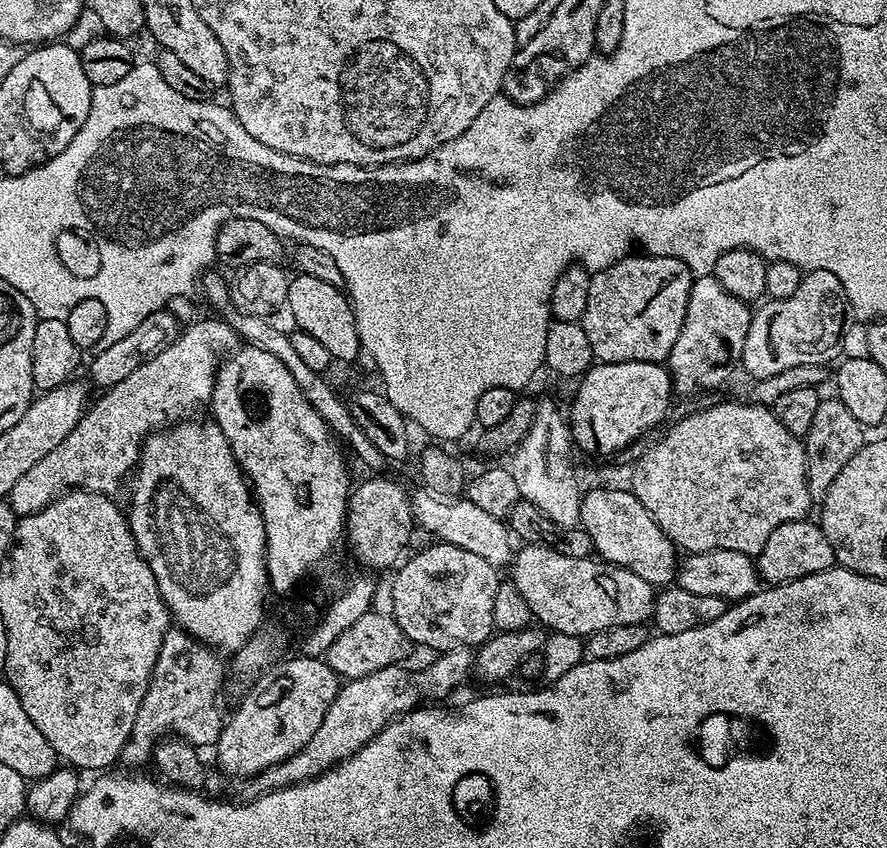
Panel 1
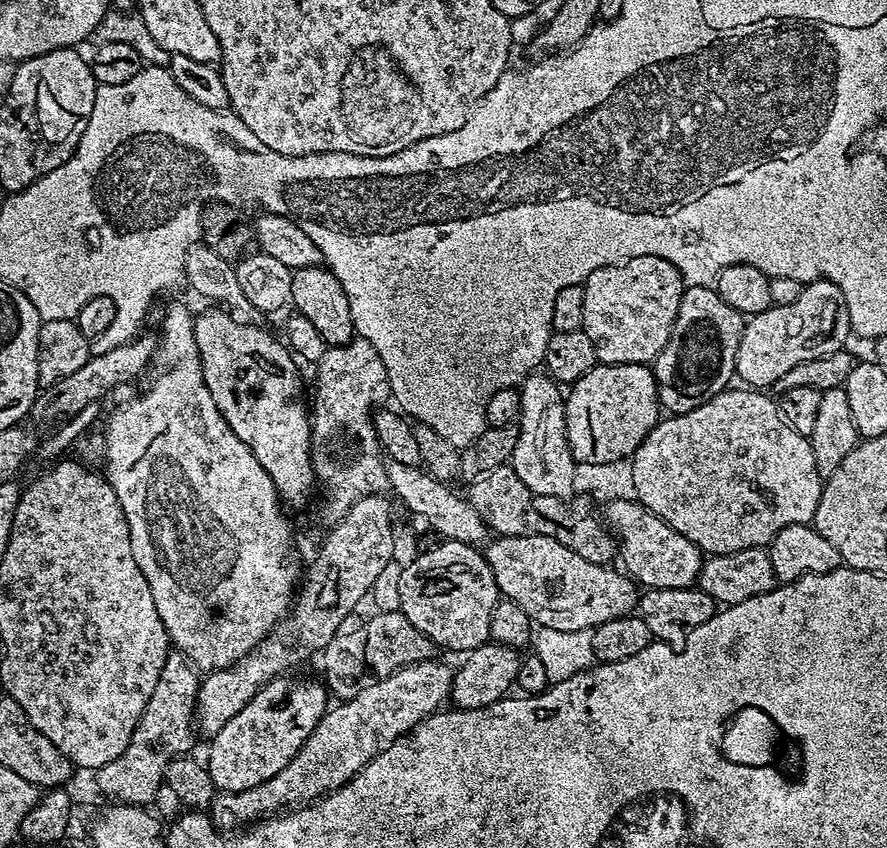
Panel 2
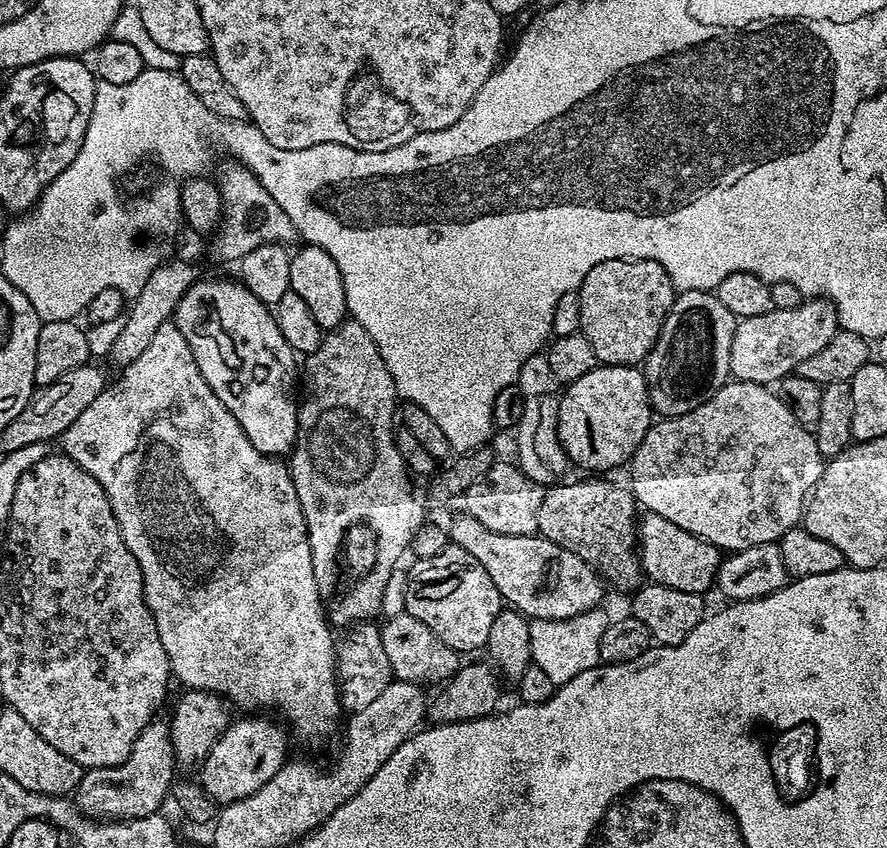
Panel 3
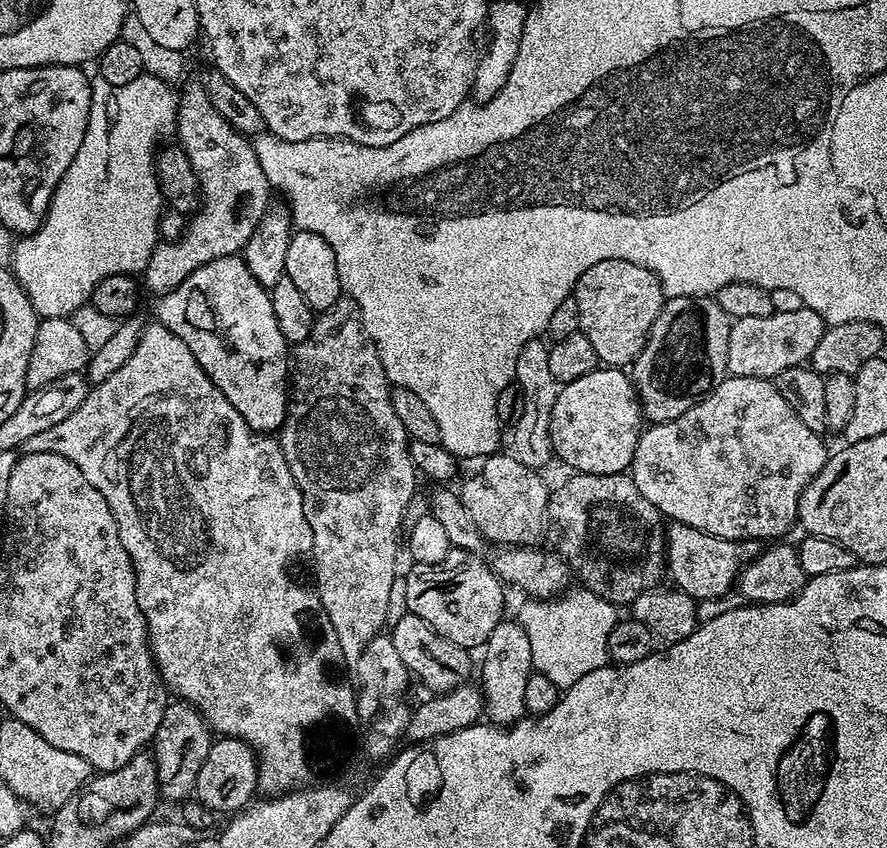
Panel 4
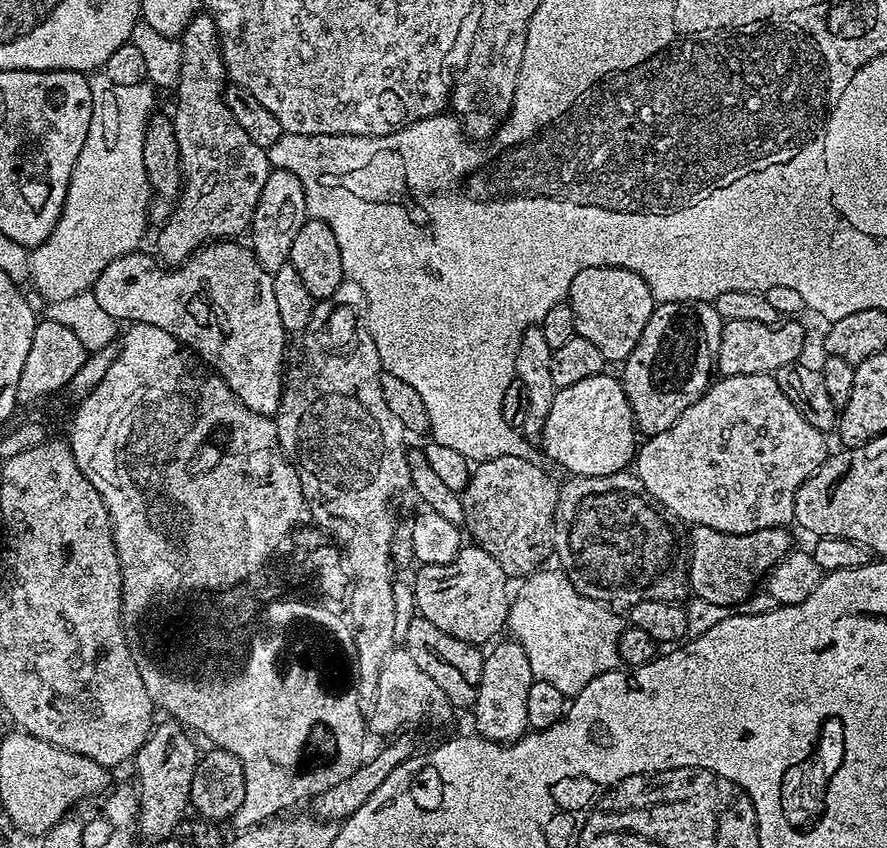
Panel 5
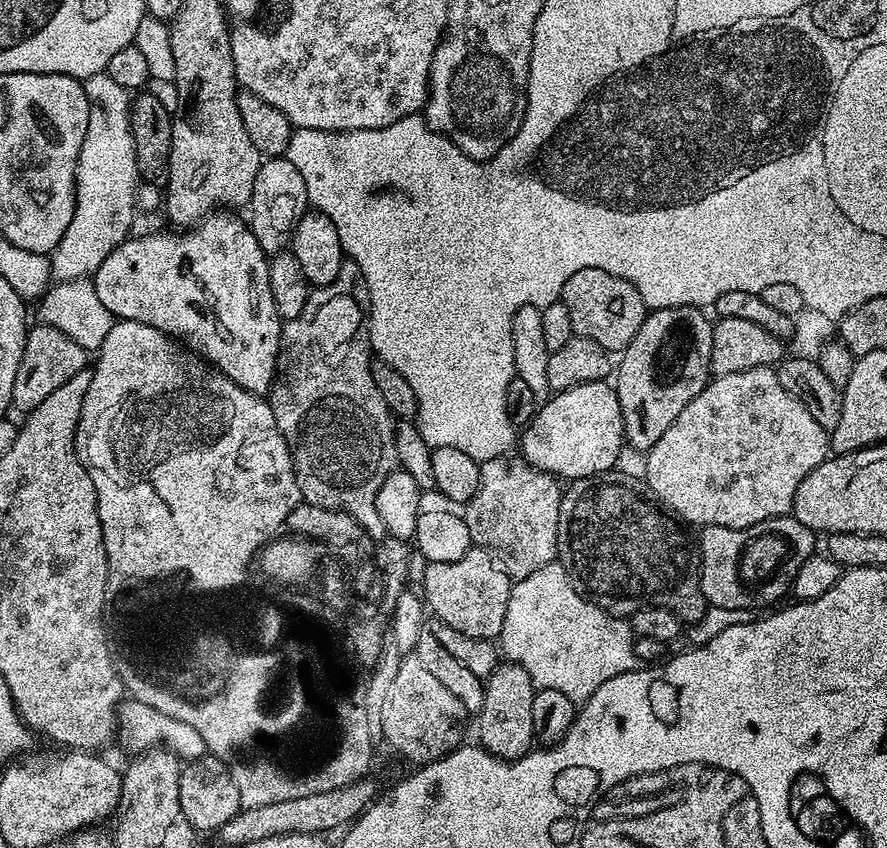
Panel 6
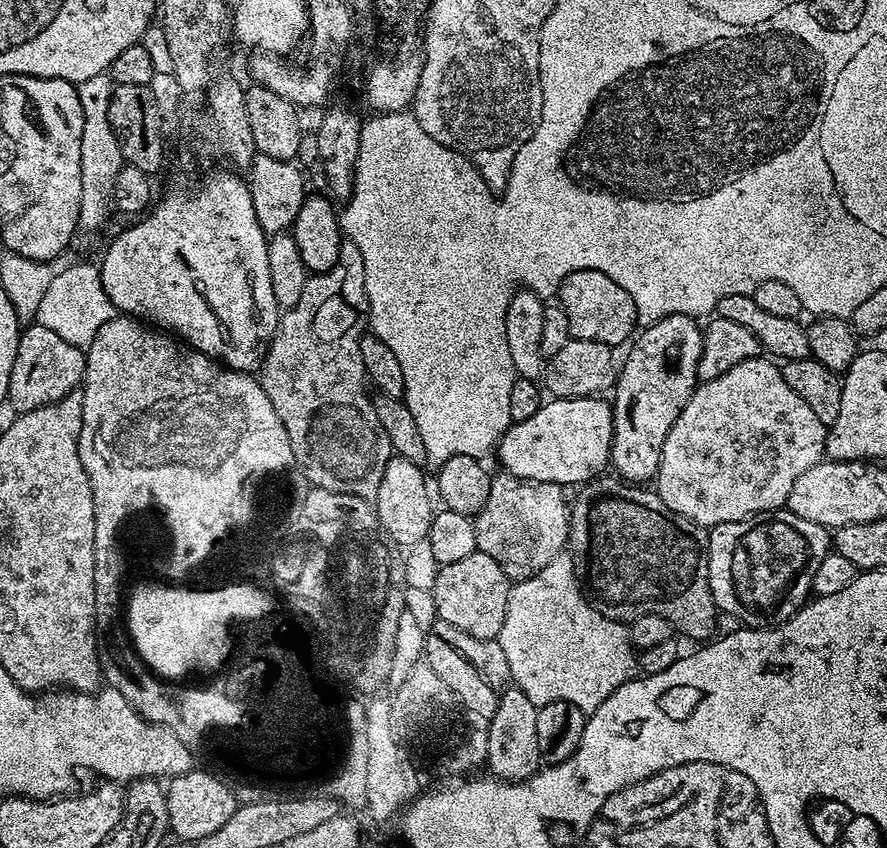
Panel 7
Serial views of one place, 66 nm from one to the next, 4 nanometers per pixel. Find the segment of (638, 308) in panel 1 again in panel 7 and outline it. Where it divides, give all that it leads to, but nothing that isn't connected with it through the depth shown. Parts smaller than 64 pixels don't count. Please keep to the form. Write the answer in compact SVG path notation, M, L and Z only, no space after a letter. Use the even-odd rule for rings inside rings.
M574 270L566 276L560 283L558 303L570 322L570 334L574 340L619 346L628 335L631 337L637 331L634 298L630 298L614 278L598 270Z

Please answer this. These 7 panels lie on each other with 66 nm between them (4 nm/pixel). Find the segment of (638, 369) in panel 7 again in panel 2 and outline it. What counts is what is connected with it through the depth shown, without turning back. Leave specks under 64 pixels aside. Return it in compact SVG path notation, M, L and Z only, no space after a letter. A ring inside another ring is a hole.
M702 284L685 287L674 330L670 330L670 342L662 346L662 354L658 354L651 365L660 406L665 413L694 410L694 406L710 402L710 398L733 383L738 342L742 342L745 323L746 317L724 302L715 287Z

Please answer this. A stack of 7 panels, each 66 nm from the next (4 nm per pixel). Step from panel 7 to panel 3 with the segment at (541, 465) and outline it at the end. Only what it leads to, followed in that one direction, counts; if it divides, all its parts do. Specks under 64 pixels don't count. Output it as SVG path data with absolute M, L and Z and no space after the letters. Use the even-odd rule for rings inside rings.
M609 364L582 374L563 389L558 406L558 438L573 465L581 464L592 474L608 474L619 464L627 465L642 438L652 429L654 413L643 371L627 364Z

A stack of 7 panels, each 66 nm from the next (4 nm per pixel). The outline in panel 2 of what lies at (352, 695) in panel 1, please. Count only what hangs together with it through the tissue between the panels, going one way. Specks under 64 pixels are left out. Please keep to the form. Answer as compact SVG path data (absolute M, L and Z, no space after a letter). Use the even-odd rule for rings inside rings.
M440 658L423 660L418 664L399 668L398 671L392 672L388 676L379 677L372 682L376 684L368 684L364 689L361 687L349 700L333 703L310 734L310 738L306 738L302 750L298 750L298 754L294 754L294 758L286 766L282 766L282 770L278 770L278 774L274 774L274 778L270 778L266 782L262 782L262 786L254 786L250 790L217 795L210 809L213 821L220 826L224 826L223 824L248 826L253 822L263 821L281 810L311 804L330 792L336 792L346 782L350 782L356 777L383 748L390 747L399 736L405 736L411 728L418 726L427 716L433 716L435 712L439 712L445 707L446 701L452 694L453 671L453 665L443 664Z

